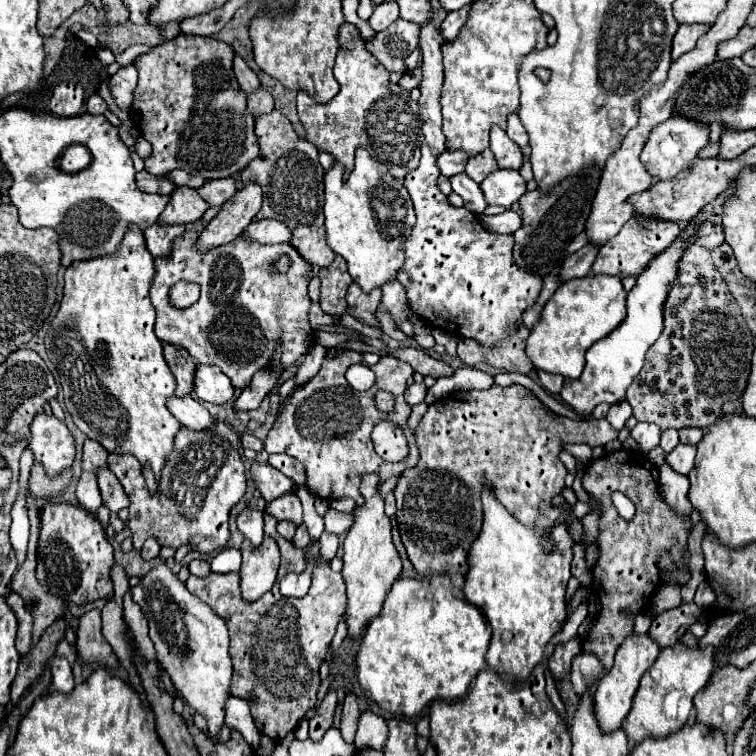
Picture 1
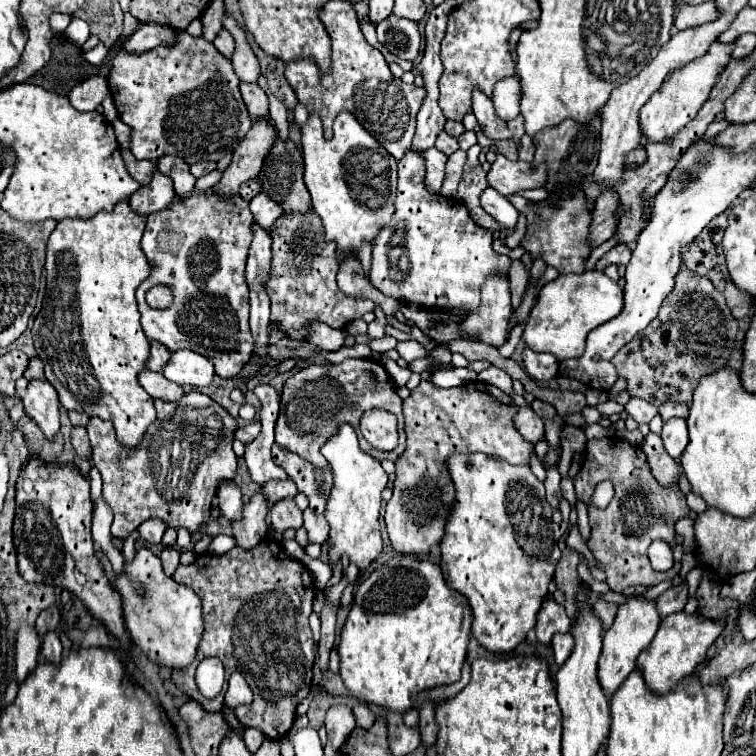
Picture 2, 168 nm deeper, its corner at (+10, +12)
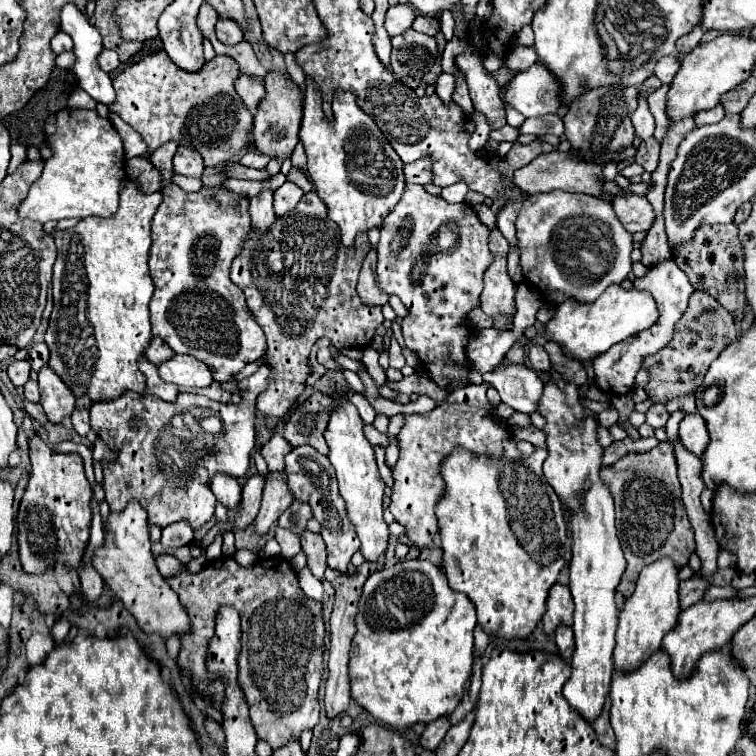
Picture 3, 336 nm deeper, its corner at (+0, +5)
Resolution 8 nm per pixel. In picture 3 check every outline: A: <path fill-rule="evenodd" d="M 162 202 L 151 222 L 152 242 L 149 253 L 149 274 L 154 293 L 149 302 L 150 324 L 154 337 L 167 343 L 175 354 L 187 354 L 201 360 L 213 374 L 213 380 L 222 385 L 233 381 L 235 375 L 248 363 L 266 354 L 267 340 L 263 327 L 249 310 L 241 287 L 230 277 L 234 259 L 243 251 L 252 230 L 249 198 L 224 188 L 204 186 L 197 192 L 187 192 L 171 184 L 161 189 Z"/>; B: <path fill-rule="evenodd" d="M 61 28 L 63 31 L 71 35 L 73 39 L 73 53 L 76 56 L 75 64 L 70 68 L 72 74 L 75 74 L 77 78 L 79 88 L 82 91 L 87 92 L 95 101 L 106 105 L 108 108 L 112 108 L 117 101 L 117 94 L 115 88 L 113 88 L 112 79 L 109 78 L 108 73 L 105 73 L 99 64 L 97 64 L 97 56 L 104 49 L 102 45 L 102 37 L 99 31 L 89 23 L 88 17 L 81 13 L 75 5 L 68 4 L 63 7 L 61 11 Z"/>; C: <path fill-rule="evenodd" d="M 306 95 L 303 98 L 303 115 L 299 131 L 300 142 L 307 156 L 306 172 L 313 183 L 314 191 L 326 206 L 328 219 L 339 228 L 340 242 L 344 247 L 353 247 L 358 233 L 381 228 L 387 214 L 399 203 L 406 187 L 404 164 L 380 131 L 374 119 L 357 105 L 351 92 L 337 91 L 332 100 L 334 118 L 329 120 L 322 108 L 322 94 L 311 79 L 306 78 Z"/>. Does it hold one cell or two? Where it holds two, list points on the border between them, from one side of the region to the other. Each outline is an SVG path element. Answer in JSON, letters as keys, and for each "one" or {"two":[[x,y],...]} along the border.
{"A":"one","B":"one","C":"one"}

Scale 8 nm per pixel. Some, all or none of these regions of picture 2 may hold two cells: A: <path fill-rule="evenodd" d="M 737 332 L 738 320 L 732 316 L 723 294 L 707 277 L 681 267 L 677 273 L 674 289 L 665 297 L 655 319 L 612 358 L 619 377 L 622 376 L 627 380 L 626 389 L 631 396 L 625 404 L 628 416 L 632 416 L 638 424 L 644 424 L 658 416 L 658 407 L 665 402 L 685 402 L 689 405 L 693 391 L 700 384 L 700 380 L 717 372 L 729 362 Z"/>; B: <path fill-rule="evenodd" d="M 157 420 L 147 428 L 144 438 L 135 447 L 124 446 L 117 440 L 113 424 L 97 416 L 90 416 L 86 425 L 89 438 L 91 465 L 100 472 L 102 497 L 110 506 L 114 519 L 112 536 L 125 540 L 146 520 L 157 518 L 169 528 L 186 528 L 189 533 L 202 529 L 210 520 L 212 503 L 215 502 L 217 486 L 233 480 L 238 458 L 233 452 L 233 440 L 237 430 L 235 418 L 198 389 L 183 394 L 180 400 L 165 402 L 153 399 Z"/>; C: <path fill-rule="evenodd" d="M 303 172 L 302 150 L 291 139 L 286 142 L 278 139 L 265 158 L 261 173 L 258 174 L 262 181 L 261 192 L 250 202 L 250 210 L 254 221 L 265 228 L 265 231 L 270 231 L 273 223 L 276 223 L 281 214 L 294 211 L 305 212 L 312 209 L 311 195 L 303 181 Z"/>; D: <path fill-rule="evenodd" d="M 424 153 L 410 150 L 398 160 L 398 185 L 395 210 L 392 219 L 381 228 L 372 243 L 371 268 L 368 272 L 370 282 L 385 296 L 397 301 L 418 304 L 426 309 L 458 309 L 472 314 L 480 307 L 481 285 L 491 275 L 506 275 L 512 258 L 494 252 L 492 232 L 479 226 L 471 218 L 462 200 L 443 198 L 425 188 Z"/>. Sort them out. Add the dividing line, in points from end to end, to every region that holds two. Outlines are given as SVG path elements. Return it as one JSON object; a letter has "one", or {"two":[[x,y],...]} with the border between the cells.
{"A":{"two":[[631,397],[641,397],[657,407]]},"B":"one","C":{"two":[[261,192],[267,192],[278,202],[284,212]]},"D":"one"}

